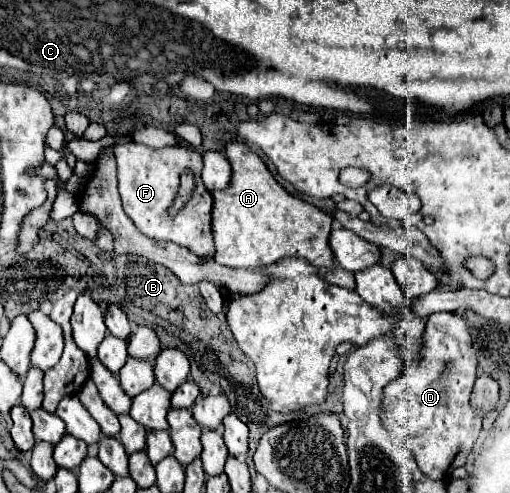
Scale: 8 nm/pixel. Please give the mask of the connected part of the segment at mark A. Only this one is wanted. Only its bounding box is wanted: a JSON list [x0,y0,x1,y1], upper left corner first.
[211,141,335,269]

